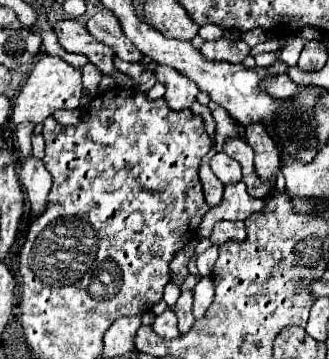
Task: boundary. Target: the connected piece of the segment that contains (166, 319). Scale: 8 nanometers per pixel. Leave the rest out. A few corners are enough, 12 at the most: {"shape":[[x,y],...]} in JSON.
{"shape":[[171,309],[155,319],[153,331],[163,339],[175,339],[181,331]]}

